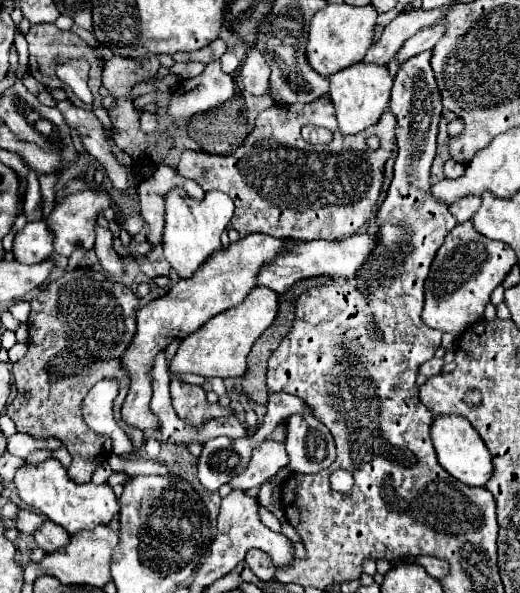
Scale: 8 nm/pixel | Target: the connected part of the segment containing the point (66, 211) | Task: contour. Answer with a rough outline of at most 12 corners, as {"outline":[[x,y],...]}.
{"outline":[[108,192],[66,196],[46,216],[54,252],[94,248],[96,214]]}

